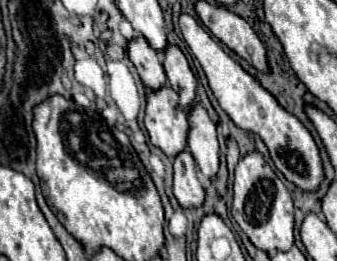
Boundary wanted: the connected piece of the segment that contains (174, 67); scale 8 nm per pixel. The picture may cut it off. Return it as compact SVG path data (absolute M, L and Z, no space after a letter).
M167 44L167 48L163 50L163 68L167 74L169 86L175 88L181 96L179 100L181 108L189 110L191 104L195 102L195 76L189 68L185 54L175 44Z

